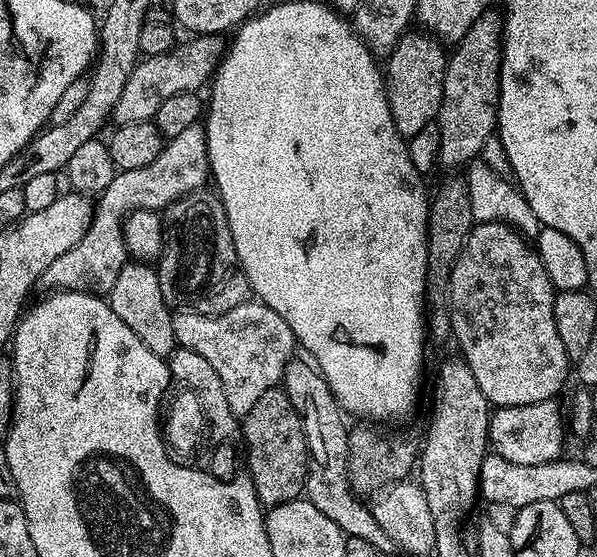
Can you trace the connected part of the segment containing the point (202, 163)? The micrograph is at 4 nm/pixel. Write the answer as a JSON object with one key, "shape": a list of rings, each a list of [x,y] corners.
{"shape":[[[203,125],[191,126],[186,128],[186,132],[181,132],[179,136],[167,139],[163,152],[154,156],[154,160],[150,160],[150,164],[146,164],[146,168],[130,168],[114,174],[109,186],[95,199],[92,223],[86,236],[82,236],[82,240],[78,240],[78,244],[74,244],[74,248],[68,249],[63,256],[58,256],[58,260],[50,263],[50,268],[46,268],[46,272],[42,272],[39,285],[45,286],[45,291],[48,292],[78,290],[97,296],[107,295],[108,291],[114,288],[114,280],[118,280],[118,272],[122,272],[124,263],[129,261],[124,243],[124,221],[128,218],[128,214],[135,210],[163,211],[164,207],[172,202],[177,202],[183,194],[199,191],[203,187],[200,185],[204,181],[207,183],[209,178],[208,149]]]}

